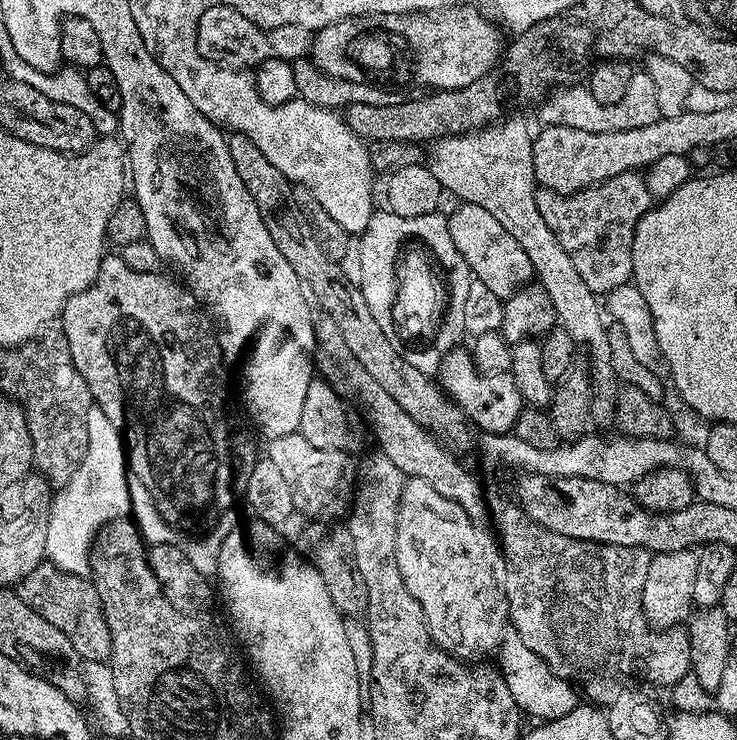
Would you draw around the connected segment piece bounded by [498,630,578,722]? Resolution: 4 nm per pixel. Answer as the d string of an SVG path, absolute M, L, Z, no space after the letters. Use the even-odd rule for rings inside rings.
M515 630L505 631L498 649L499 656L499 671L503 675L510 694L514 694L514 702L525 717L537 716L535 718L537 721L547 722L562 718L566 714L570 714L570 710L578 707L576 692L572 689L575 687L561 676L554 675L550 666L546 666L546 662L542 658L538 658L538 654L534 654L534 650L530 650L530 646L526 646L526 642L522 642L522 638Z

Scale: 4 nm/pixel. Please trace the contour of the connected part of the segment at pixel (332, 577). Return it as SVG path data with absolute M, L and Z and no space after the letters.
M294 510L282 526L282 535L287 547L312 564L318 574L322 574L322 582L326 582L326 590L330 590L330 598L334 598L334 606L341 614L356 618L367 613L366 582L362 582L362 574L356 572L354 538L350 538L347 526L324 518L306 516L303 512Z

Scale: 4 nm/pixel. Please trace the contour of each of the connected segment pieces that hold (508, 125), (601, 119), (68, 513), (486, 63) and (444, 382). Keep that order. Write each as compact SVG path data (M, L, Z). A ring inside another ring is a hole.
M509 115L495 124L487 124L477 132L463 132L460 136L441 136L431 141L426 152L426 167L438 178L445 193L453 192L457 201L474 206L482 206L518 241L518 246L526 250L535 279L550 294L550 302L556 311L559 327L574 338L581 349L588 351L592 363L590 379L594 389L592 394L591 419L600 424L613 423L616 415L616 393L618 381L614 366L610 362L610 342L606 312L598 301L597 293L582 282L582 274L570 262L570 254L562 250L562 242L554 238L554 230L546 226L546 218L538 214L536 193L538 185L534 174L534 154L532 153L533 133L528 133L528 124L518 117Z
M644 70L633 71L630 78L630 90L626 90L626 94L617 104L598 102L598 98L594 98L594 94L587 86L561 86L555 89L540 106L541 121L539 123L541 125L561 124L570 126L574 130L590 130L591 132L634 130L642 126L650 126L662 116L654 82Z
M95 406L88 411L86 426L88 427L86 458L82 458L78 470L74 470L68 483L53 495L52 505L48 511L44 550L47 563L75 576L83 577L87 577L92 571L92 546L101 528L112 520L127 517L131 508L133 512L131 515L145 541L152 542L156 536L155 530L152 529L152 516L154 520L152 499L146 486L136 484L133 488L130 483L128 461L120 429L116 428L114 422L110 422L110 418L106 418L106 414L102 414L102 410Z
M457 4L440 12L351 16L315 31L310 58L317 68L332 78L347 80L347 82L363 81L364 70L344 55L350 40L362 30L373 27L384 30L391 28L408 36L411 44L414 44L418 56L418 74L422 80L430 82L430 90L461 89L489 75L497 67L504 50L500 36L501 29L482 12L481 14L472 6Z
M457 346L442 362L438 383L451 396L464 415L484 434L508 434L513 431L516 420L526 408L514 378L507 372L481 372L467 347Z

